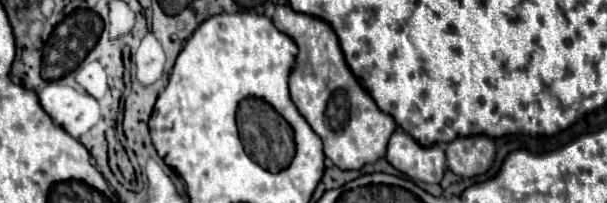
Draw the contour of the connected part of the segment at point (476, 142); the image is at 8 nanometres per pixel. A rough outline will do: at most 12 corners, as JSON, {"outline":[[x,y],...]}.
{"outline":[[488,135],[446,145],[448,169],[460,177],[486,173],[494,161]]}

